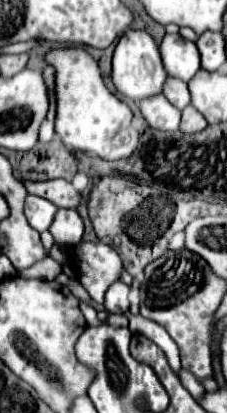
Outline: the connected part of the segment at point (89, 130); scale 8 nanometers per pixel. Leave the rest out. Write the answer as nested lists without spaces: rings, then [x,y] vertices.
[[[83,47],[51,49],[45,61],[55,69],[55,133],[65,147],[71,151],[91,151],[107,161],[127,159],[135,151],[139,137],[131,125],[133,113],[105,87],[97,61]]]

